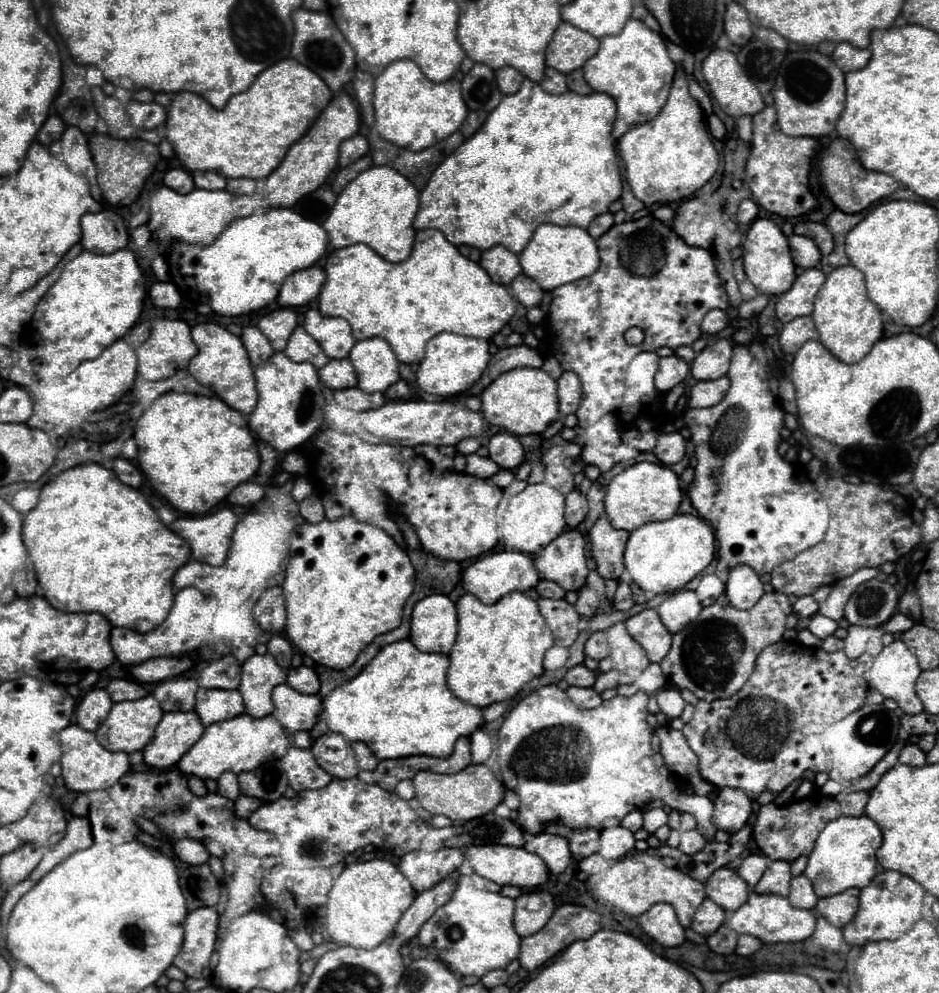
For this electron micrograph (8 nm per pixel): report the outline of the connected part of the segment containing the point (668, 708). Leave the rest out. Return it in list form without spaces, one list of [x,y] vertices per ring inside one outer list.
[[[665,687],[657,693],[657,703],[659,703],[659,709],[661,713],[665,713],[667,717],[679,717],[683,713],[683,707],[685,707],[685,701],[679,693],[679,689],[675,687]]]

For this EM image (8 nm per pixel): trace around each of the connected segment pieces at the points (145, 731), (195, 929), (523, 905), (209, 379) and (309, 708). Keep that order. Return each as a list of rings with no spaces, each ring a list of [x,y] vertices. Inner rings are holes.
[[[147,695],[137,701],[119,701],[113,705],[107,719],[95,731],[95,737],[109,751],[125,751],[125,753],[141,751],[153,739],[155,727],[161,721],[161,717],[163,717],[163,711],[159,707],[159,701],[153,695]]]
[[[199,907],[185,919],[185,943],[173,965],[187,973],[187,977],[211,977],[209,957],[215,949],[217,911],[211,907]]]
[[[547,891],[521,893],[515,899],[515,931],[519,937],[529,937],[543,929],[555,911],[553,897]]]
[[[199,323],[192,328],[191,335],[199,353],[189,361],[189,373],[201,385],[215,391],[229,407],[249,415],[257,403],[257,389],[253,367],[241,339],[217,323]]]
[[[285,683],[273,689],[273,703],[275,703],[273,717],[285,727],[287,733],[311,731],[311,727],[323,719],[322,697],[303,695]]]

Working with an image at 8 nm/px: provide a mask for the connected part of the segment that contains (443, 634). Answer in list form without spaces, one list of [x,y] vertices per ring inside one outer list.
[[[447,595],[421,599],[411,613],[411,643],[419,651],[449,655],[457,637],[457,611]]]

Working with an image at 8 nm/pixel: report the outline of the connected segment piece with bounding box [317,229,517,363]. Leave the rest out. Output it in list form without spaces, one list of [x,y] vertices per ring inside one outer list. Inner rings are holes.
[[[437,229],[417,231],[413,253],[407,261],[389,263],[365,243],[355,243],[343,249],[335,249],[327,257],[325,273],[327,279],[317,297],[319,313],[349,321],[355,339],[385,339],[401,363],[419,363],[425,355],[425,343],[443,331],[465,337],[491,339],[507,325],[517,307],[515,297],[509,293],[505,285],[491,281],[491,277],[479,263],[463,257],[459,249],[453,243],[449,243],[445,235]]]

